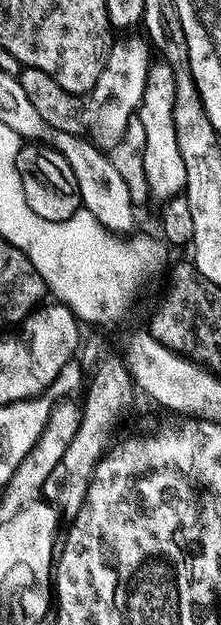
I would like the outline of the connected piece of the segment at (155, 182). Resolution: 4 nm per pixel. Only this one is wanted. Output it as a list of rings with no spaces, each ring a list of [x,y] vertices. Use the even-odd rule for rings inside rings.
[[[156,62],[148,69],[144,97],[140,103],[138,118],[146,129],[146,154],[142,154],[142,166],[146,166],[148,194],[153,201],[167,202],[184,192],[186,162],[178,150],[178,134],[174,130],[174,70],[168,64]]]

